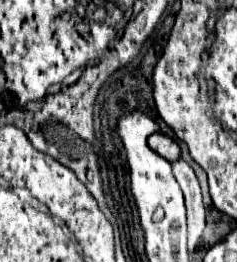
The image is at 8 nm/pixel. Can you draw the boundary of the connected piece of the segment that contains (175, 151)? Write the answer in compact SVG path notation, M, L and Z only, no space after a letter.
M162 133L150 135L148 137L148 145L150 145L150 149L154 149L158 155L162 155L170 163L180 159L180 145L174 139L170 139L170 137L162 135Z

